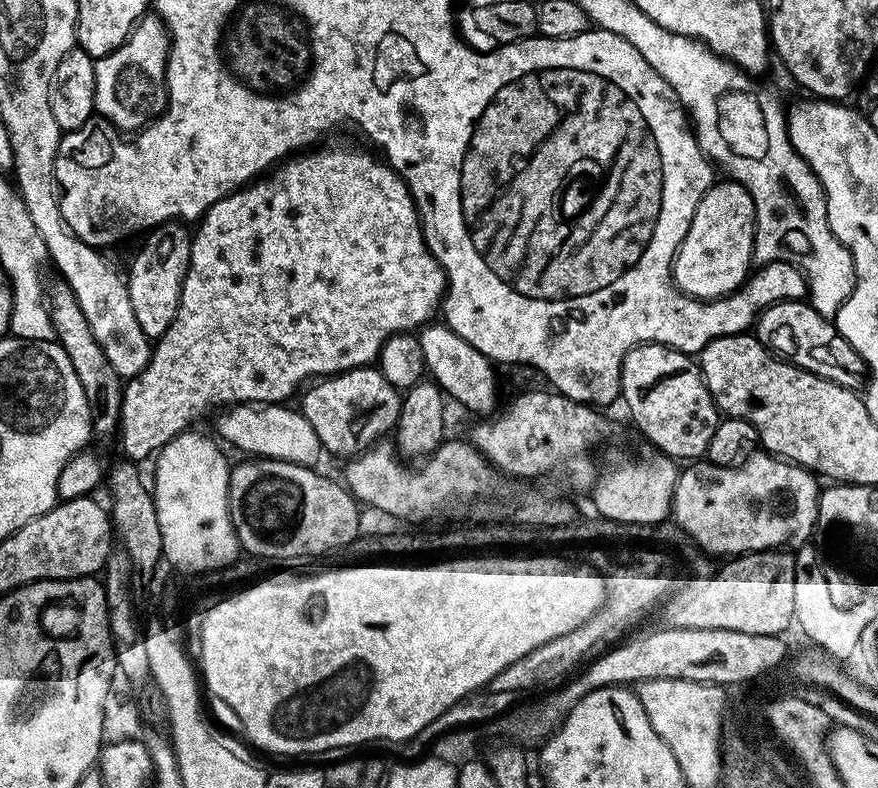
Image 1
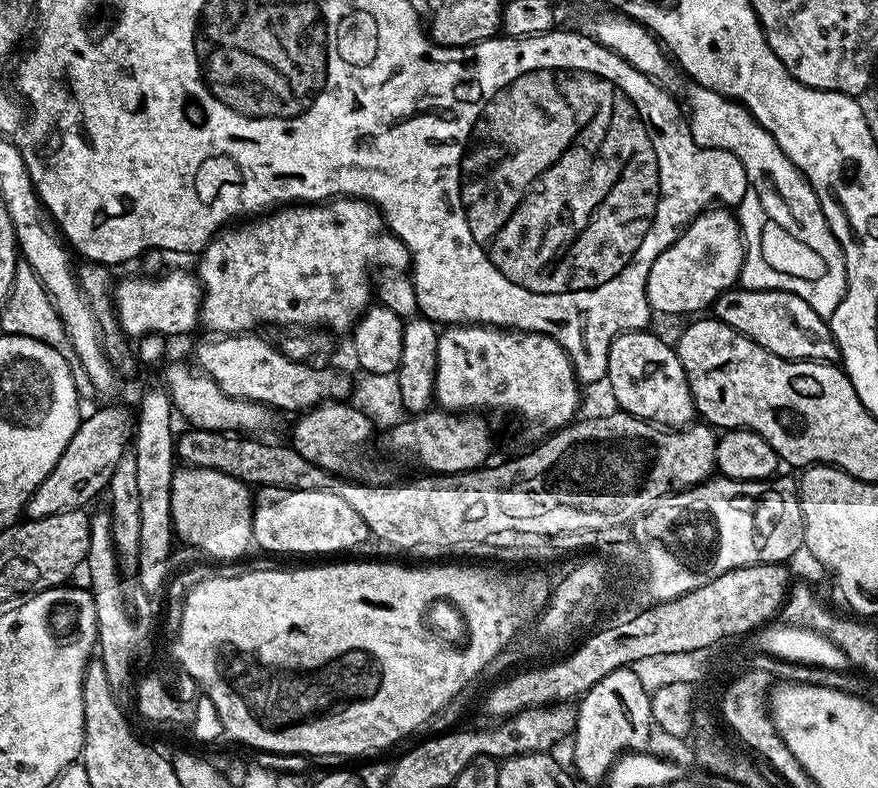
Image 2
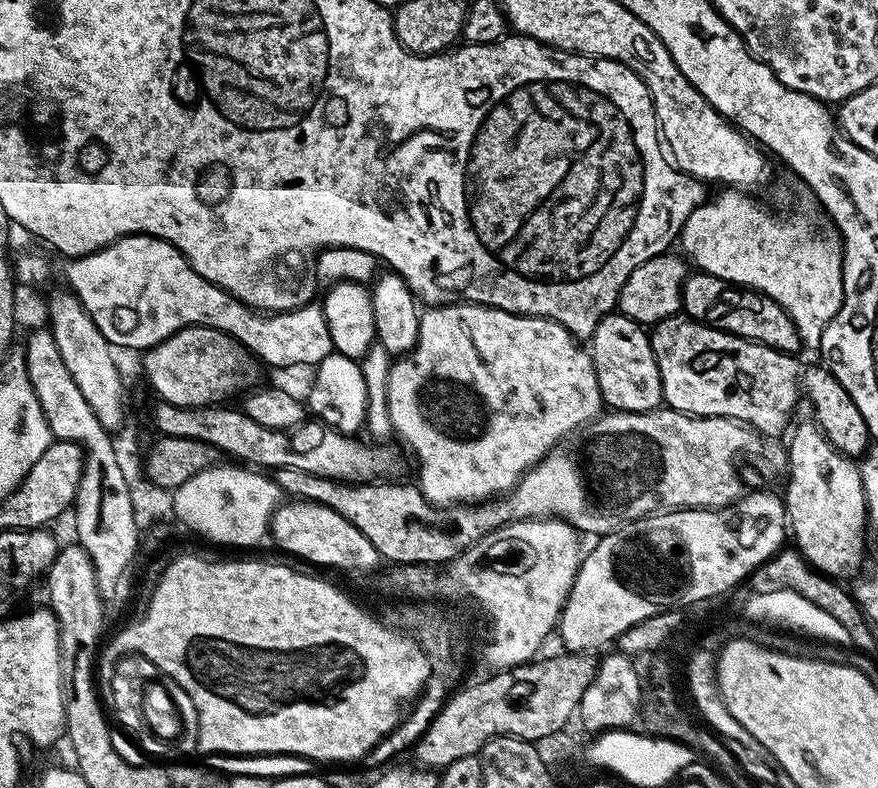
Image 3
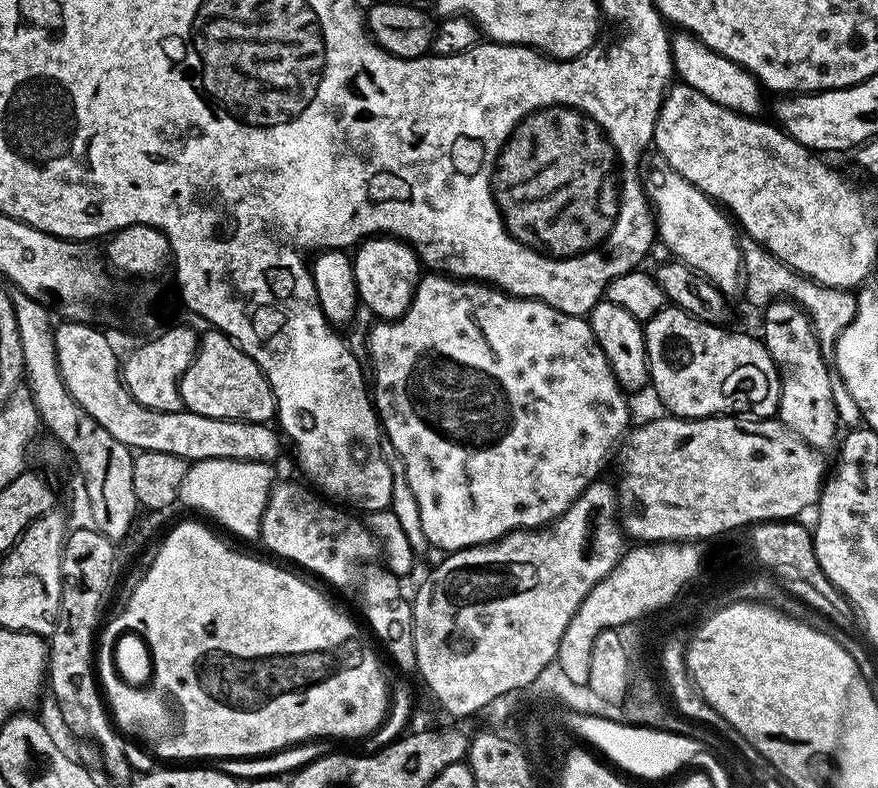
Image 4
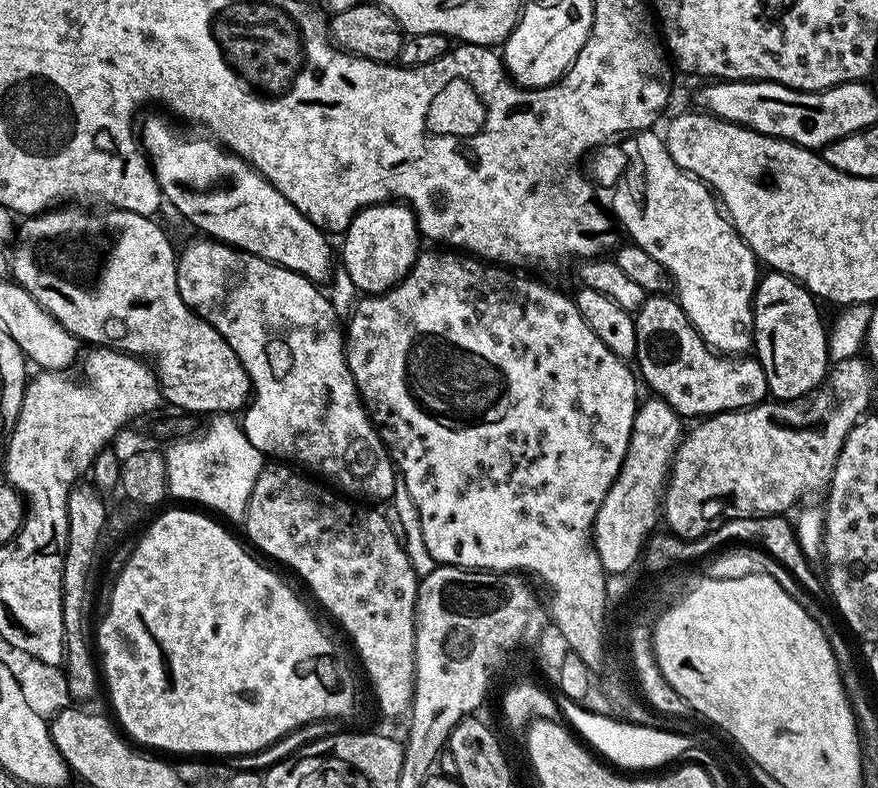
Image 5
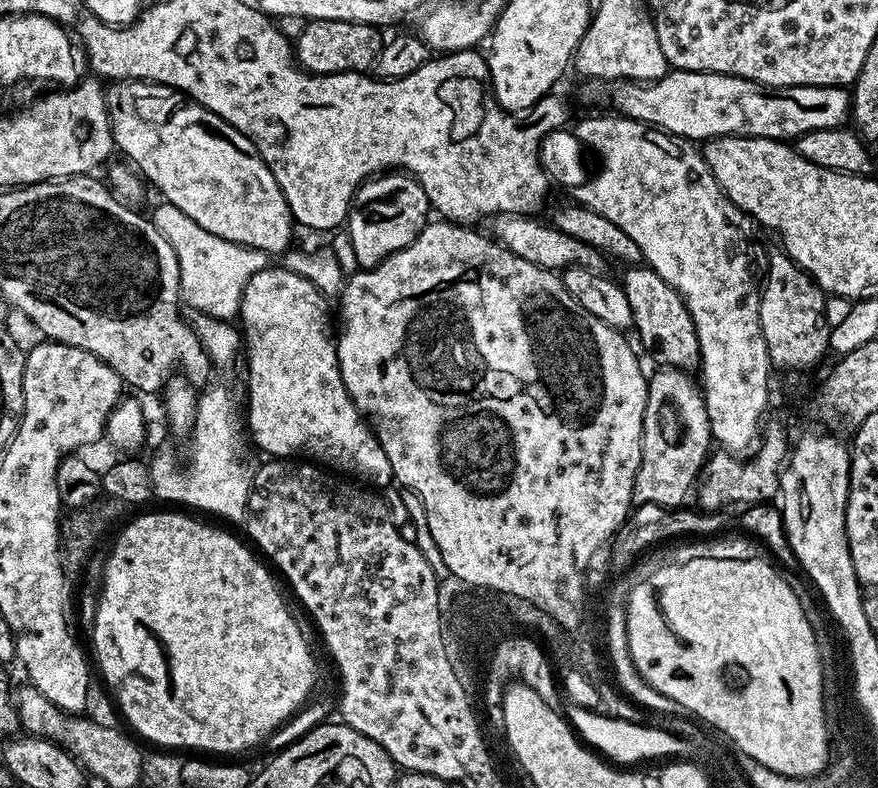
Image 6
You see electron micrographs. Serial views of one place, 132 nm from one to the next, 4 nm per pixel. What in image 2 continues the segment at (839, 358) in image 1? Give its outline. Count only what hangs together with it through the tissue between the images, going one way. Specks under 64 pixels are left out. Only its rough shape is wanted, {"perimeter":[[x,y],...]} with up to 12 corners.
{"perimeter":[[777,288],[729,290],[714,316],[783,360],[832,362],[829,321]]}

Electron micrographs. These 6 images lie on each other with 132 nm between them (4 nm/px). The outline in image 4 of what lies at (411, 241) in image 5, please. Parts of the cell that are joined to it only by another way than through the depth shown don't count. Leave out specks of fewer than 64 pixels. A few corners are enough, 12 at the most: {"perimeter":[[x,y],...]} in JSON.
{"perimeter":[[383,234],[352,256],[359,303],[381,321],[412,305],[422,275],[411,244]]}

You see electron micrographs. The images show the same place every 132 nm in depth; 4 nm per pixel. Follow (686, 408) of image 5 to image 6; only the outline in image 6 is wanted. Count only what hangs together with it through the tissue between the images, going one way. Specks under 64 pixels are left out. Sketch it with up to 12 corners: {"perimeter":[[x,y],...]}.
{"perimeter":[[647,266],[622,279],[634,332],[657,365],[700,363],[683,298]]}

